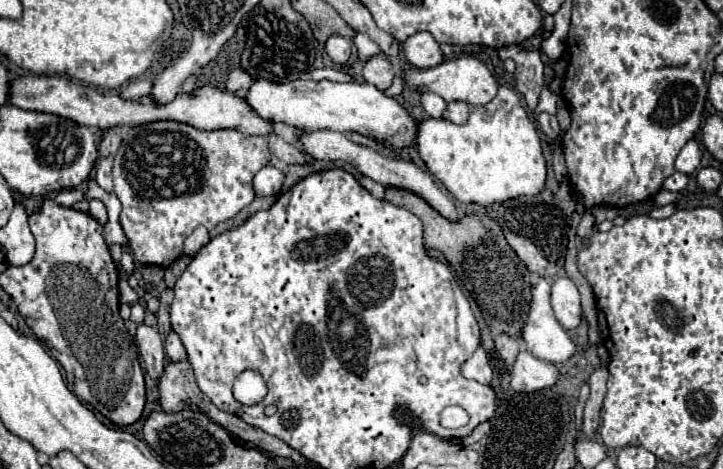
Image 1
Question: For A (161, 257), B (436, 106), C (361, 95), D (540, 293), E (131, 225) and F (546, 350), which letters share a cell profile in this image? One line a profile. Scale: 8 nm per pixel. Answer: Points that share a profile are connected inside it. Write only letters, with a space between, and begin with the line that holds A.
A E
B
C
D F

